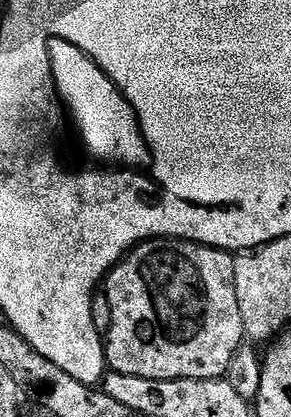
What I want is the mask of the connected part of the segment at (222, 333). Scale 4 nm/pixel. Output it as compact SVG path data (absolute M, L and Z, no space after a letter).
M165 238L163 240L145 240L137 244L103 281L102 288L108 293L110 302L110 330L106 334L104 355L106 364L113 372L134 374L138 378L162 378L163 380L177 380L178 378L194 378L195 380L218 380L227 377L230 362L246 337L242 326L242 310L238 310L236 297L236 283L234 282L233 253L224 252L221 248L208 248L205 244L190 244L187 240Z

